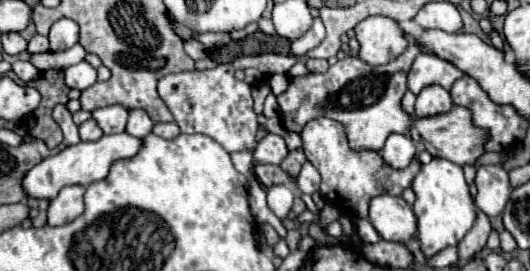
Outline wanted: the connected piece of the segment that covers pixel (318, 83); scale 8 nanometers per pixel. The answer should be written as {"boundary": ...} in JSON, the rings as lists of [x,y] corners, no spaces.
{"boundary":[[[409,43],[405,53],[387,65],[369,67],[359,57],[345,57],[325,73],[295,77],[289,83],[289,89],[277,97],[285,129],[299,133],[307,121],[329,117],[345,125],[349,147],[353,151],[379,151],[391,133],[407,133],[409,129],[411,115],[401,109],[399,97],[407,93],[407,73],[419,53],[421,47]]]}

